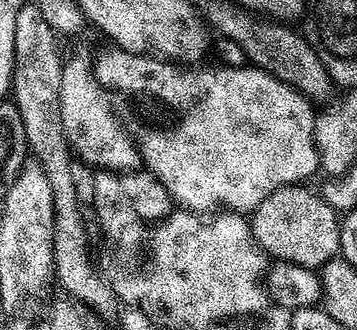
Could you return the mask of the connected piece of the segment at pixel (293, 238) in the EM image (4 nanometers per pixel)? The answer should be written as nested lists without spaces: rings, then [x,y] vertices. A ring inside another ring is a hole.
[[[284,185],[271,191],[271,195],[253,209],[251,228],[257,246],[273,261],[290,261],[317,271],[341,252],[341,222],[336,209],[332,209],[318,192],[305,188],[309,187]]]

